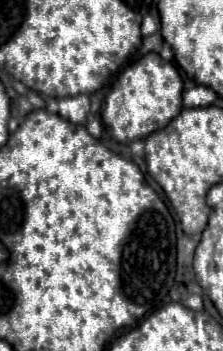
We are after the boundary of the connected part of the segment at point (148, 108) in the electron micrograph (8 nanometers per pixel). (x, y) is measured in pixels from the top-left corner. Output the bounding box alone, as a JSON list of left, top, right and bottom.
[102,52,182,142]

